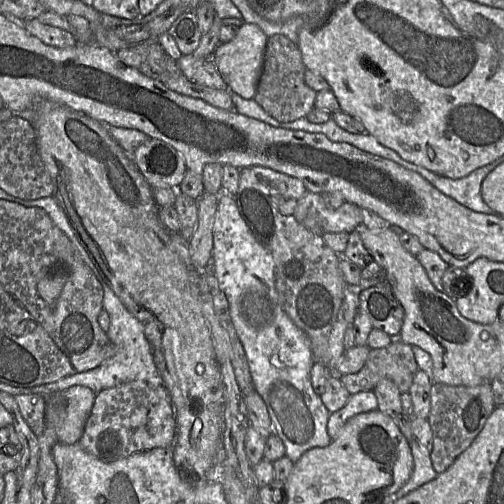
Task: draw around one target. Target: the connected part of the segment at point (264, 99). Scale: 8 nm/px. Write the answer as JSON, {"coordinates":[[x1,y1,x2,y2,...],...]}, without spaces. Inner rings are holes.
{"coordinates":[[282,34,269,37,254,101,281,123,306,118,314,108,317,92,305,83,305,70,302,54,296,43]]}

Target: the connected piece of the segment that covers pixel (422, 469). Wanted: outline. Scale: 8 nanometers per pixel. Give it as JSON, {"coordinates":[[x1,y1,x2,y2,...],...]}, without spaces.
{"coordinates":[[415,439,408,441,414,460,414,468,409,480,395,494,395,500,433,480,439,474,435,471,430,452,420,446]]}

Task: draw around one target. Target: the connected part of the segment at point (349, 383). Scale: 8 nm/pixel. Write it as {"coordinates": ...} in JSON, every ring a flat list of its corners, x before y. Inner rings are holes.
{"coordinates":[[398,341,380,349,371,349,365,365,359,372,340,375,339,380,351,395,373,391,382,379,392,380,401,393,408,393,418,370,412,346]]}

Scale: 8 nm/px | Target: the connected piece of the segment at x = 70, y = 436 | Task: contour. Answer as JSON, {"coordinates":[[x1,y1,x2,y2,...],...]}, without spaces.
{"coordinates":[[74,385,45,397,45,425,55,429,58,443,69,445,79,441,95,395,86,386]]}

